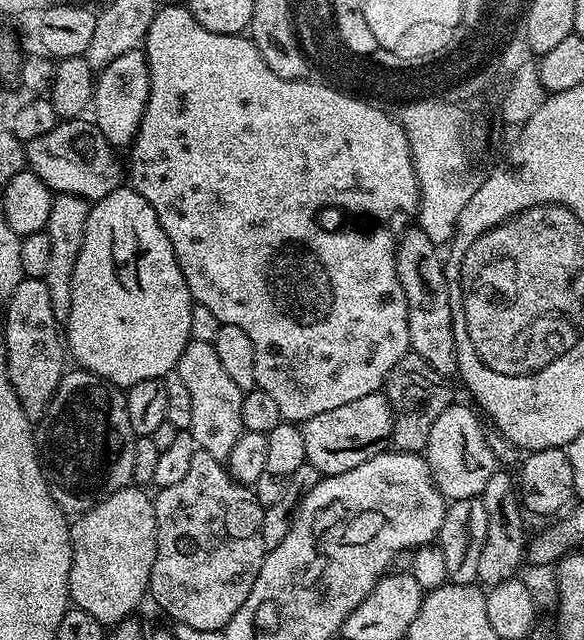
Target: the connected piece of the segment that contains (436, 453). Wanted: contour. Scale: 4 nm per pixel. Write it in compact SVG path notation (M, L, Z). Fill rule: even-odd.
M452 404L445 408L445 412L441 412L441 416L437 416L437 421L429 431L425 451L425 459L435 486L451 502L480 497L485 484L489 484L489 476L493 476L497 469L495 457L487 443L488 431L483 430L479 423L480 415L468 406Z

